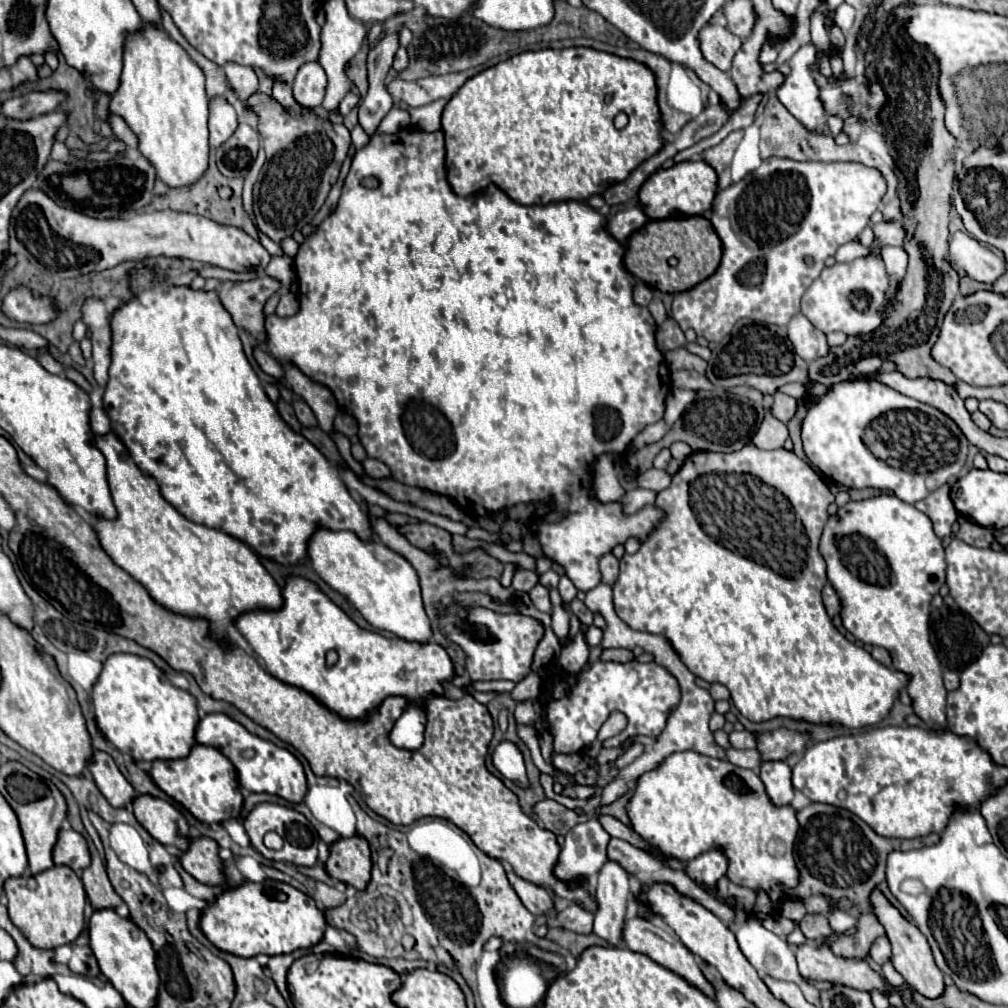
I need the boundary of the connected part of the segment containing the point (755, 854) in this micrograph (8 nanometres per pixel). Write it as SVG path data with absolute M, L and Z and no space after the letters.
M676 751L664 757L654 769L638 777L632 797L626 803L626 813L634 831L668 857L678 857L680 861L688 863L690 859L716 845L724 847L730 861L726 875L734 883L750 887L754 891L766 889L774 901L774 907L780 907L786 899L784 889L790 889L798 883L798 869L794 863L794 839L798 833L796 811L790 805L772 805L758 773L750 769L734 767L730 761L712 759L696 751Z

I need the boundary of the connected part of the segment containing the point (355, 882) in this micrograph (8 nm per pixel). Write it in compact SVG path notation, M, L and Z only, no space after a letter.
M354 835L330 845L330 857L326 859L326 871L330 877L356 889L364 889L370 881L370 869L370 847L364 837Z

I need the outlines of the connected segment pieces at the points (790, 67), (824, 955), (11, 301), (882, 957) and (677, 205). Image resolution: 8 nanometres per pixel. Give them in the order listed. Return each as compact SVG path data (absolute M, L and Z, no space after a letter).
M812 43L800 47L794 57L790 61L786 61L784 65L778 67L778 71L786 73L786 81L782 83L782 87L778 89L778 99L780 103L812 133L818 133L818 135L826 135L830 137L830 129L828 129L828 123L822 123L826 119L826 109L824 109L824 101L820 99L820 87L816 85L816 75L814 75L814 69L812 69L812 63L814 63L814 57L816 57L816 47Z
M806 941L794 947L794 955L798 961L798 969L802 977L820 979L820 981L838 981L842 985L850 985L854 989L872 991L874 987L886 993L884 981L878 973L874 973L866 961L838 957L832 953L828 945L818 945L816 941Z
M14 289L4 297L4 313L22 323L48 323L56 317L48 299L34 297L28 289Z
M886 935L874 939L872 947L870 947L870 957L878 963L878 965L884 965L886 961L892 961L892 947L890 947L890 941Z
M684 161L670 169L658 169L640 189L640 205L650 219L694 217L708 211L718 189L718 175L706 161Z

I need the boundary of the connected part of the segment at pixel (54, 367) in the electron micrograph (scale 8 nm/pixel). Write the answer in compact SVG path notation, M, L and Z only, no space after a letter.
M40 349L38 351L38 363L46 369L46 371L50 371L50 373L54 373L54 375L60 375L62 373L62 365L58 365L58 361L54 361L44 349Z

